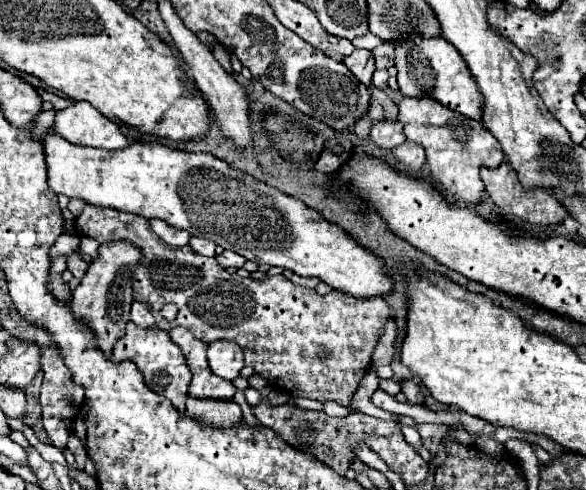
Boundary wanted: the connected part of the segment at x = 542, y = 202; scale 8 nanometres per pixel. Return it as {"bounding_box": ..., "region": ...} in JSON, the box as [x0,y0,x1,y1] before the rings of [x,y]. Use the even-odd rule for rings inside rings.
{"bounding_box":[481,162,569,226],"region":[[[505,162],[495,168],[495,170],[489,170],[489,168],[483,168],[481,170],[481,180],[485,184],[485,190],[489,194],[489,198],[497,204],[497,208],[501,210],[503,216],[513,216],[513,218],[521,218],[523,222],[529,222],[529,224],[537,224],[537,226],[557,226],[561,224],[565,218],[569,218],[567,210],[557,202],[557,198],[547,192],[547,190],[535,190],[535,192],[529,192],[529,190],[523,190],[519,186],[519,180],[517,180],[517,174],[515,170],[511,170],[511,166],[507,166]]]}

